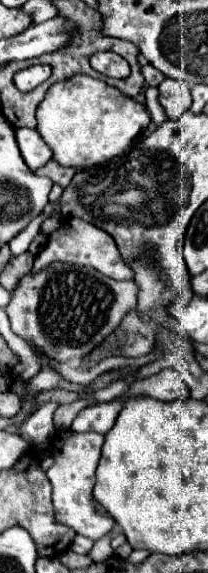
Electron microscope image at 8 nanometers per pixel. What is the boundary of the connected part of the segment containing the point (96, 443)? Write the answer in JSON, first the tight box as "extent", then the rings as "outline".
{"extent":[47,432,113,540],"outline":[[[69,432],[63,440],[61,436],[55,436],[53,444],[57,444],[55,464],[47,470],[47,478],[51,480],[51,486],[53,486],[55,518],[71,526],[77,534],[87,536],[91,540],[99,540],[113,528],[113,520],[99,514],[91,504],[91,490],[95,486],[95,470],[97,470],[97,462],[101,456],[103,436],[97,432],[81,432],[81,434]]]}

